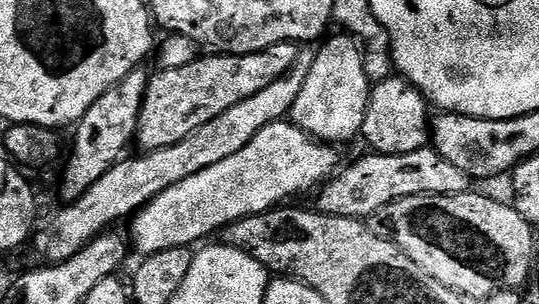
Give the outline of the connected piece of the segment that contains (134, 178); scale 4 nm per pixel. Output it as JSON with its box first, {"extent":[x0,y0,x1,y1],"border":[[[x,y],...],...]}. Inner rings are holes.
{"extent":[32,47,314,264],"border":[[[303,47],[296,62],[292,62],[292,66],[288,66],[286,73],[276,78],[276,82],[264,86],[260,94],[244,98],[244,102],[236,102],[232,110],[224,110],[220,118],[200,126],[200,130],[188,134],[184,142],[176,142],[176,146],[164,146],[155,152],[138,154],[135,160],[119,160],[112,166],[112,170],[108,170],[108,174],[104,174],[104,178],[100,178],[100,182],[96,182],[96,186],[92,186],[92,190],[88,190],[88,194],[84,194],[84,198],[59,207],[59,212],[43,228],[41,225],[33,233],[32,245],[35,254],[42,259],[39,261],[59,264],[72,258],[96,237],[103,235],[109,229],[106,228],[109,224],[133,217],[135,212],[152,202],[152,198],[176,186],[176,182],[184,182],[184,178],[192,178],[192,174],[200,174],[200,170],[208,170],[208,166],[216,166],[216,162],[224,162],[224,158],[244,150],[244,146],[248,146],[248,142],[252,142],[252,138],[256,138],[264,126],[272,126],[272,122],[287,119],[296,98],[300,98],[300,89],[308,79],[308,70],[312,70],[314,53],[313,47]]]}

